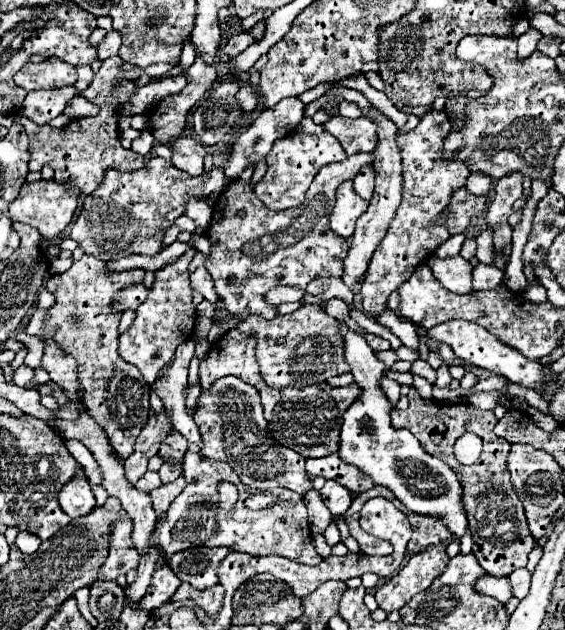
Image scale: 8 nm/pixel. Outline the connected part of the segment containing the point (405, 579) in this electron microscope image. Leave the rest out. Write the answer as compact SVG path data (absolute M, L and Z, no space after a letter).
M435 545L433 549L425 549L413 555L397 575L377 587L375 599L379 607L387 613L401 609L415 593L427 589L443 573L447 563L447 545Z

